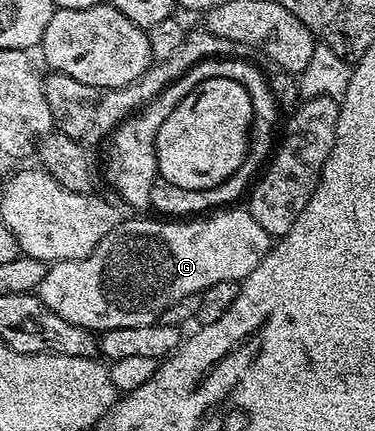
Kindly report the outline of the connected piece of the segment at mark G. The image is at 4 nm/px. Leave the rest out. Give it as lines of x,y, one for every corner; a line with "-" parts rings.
221,209
216,213
210,214
208,217
193,217
188,221
166,221
161,217
152,217
153,219
145,219
149,217
126,218
118,223
114,231
107,233
107,237
103,237
103,241
99,241
99,245
87,257
68,259
62,263
52,264
46,270
43,281
38,285
35,293
43,301
43,305
47,305
47,309
51,309
51,313
59,313
59,317
63,317
63,321
71,321
71,325
79,325
83,329
94,333
104,333
111,329
127,329
128,327
156,323
160,320
161,314
167,309
171,309
171,305
183,301
183,297
200,295
202,291
207,290
207,288
219,281
243,280
253,272
255,265
259,265
263,261
263,257
268,253
271,246
271,236
263,229
263,225
259,225
259,221
255,221
255,217
249,215
248,210
233,210
237,209

